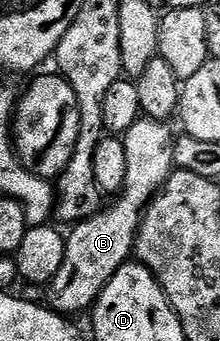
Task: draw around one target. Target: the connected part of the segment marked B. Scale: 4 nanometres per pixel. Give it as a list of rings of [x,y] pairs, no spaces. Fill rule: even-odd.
[[[140,117],[139,121],[122,135],[125,144],[125,184],[115,202],[87,218],[76,222],[66,235],[65,261],[57,276],[49,284],[51,290],[50,309],[64,315],[90,311],[101,296],[105,284],[113,280],[116,272],[132,257],[135,239],[139,236],[139,224],[151,198],[167,183],[167,177],[175,169],[173,148],[175,138],[166,121]]]

